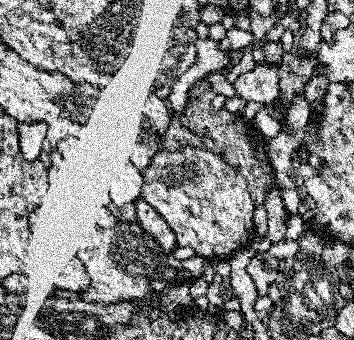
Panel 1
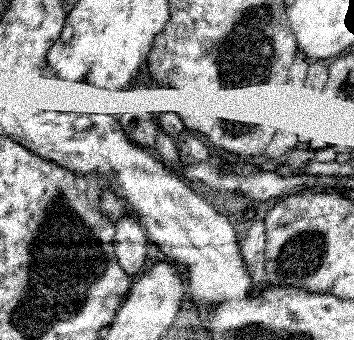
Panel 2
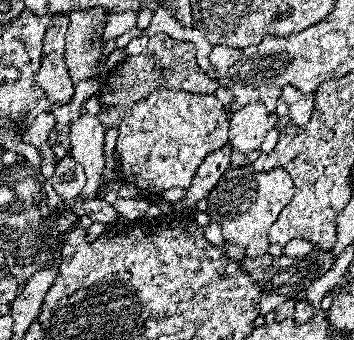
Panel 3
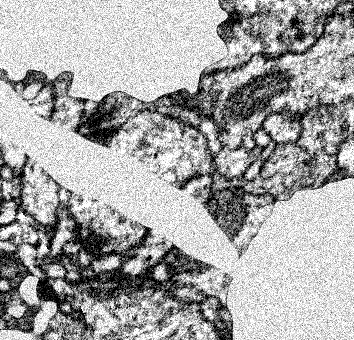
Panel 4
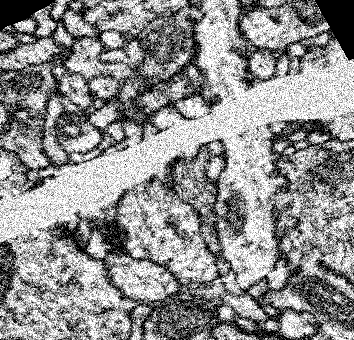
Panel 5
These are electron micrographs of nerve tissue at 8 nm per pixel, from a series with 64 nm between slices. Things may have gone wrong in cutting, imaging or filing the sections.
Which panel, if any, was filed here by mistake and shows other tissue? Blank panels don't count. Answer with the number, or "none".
2

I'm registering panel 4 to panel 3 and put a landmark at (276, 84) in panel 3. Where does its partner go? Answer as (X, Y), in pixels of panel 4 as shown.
(254, 117)

